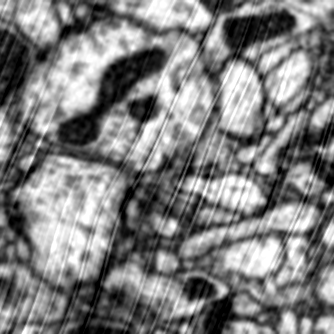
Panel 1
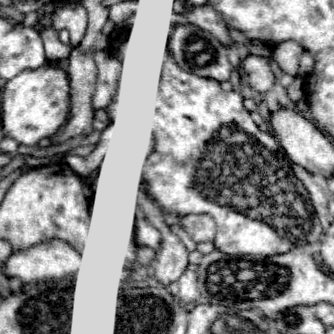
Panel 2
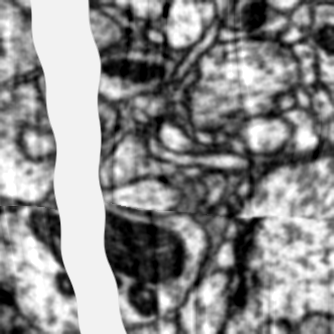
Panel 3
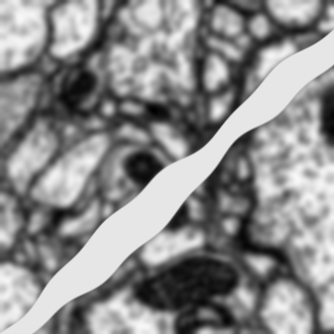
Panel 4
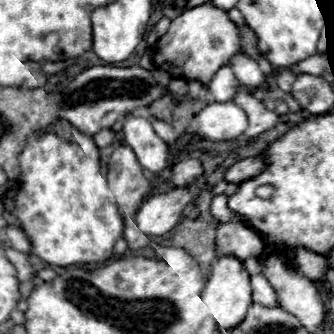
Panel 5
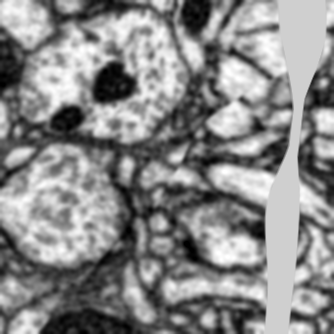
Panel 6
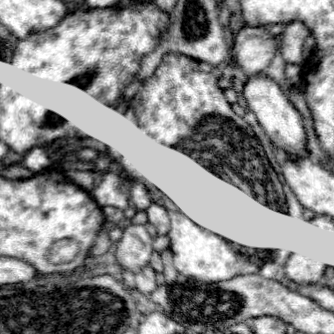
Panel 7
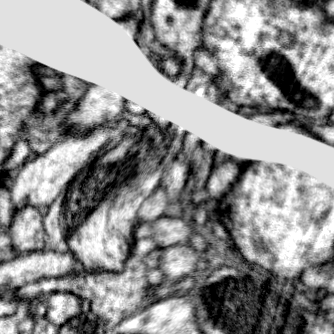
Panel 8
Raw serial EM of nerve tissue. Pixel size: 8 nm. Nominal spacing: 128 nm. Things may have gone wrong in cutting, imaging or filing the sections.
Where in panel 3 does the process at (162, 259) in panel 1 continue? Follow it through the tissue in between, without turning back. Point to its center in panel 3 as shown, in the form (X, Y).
(172, 136)

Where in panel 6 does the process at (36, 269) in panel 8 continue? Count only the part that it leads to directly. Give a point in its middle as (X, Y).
(190, 280)

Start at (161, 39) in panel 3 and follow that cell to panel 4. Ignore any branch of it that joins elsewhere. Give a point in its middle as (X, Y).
(107, 0)

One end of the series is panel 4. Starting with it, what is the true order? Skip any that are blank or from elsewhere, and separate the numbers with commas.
4, 3, 5, 1, 6, 8, 7, 2

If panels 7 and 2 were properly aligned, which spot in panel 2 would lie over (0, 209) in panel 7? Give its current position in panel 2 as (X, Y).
(15, 191)

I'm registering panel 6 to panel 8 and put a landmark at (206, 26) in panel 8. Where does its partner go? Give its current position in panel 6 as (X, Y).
(173, 68)

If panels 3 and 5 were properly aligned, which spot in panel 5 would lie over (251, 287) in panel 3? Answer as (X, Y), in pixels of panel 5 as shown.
(257, 273)

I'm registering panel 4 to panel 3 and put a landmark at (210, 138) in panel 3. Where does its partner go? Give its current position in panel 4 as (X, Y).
(180, 102)

